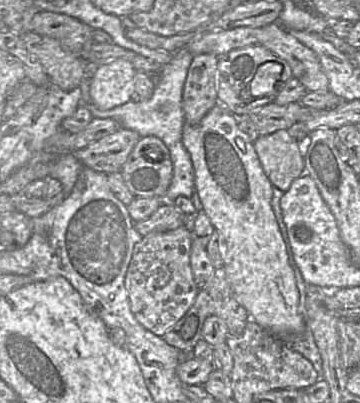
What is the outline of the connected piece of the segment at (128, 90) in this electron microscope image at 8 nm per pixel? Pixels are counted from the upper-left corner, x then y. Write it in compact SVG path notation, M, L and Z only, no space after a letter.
M116 58L93 69L90 79L91 103L109 110L131 100L136 70L124 58Z

